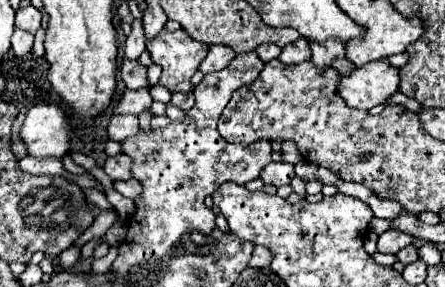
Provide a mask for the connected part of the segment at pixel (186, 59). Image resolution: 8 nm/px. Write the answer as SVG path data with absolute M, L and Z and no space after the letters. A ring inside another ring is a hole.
M162 30L156 38L146 42L146 52L152 62L162 66L160 84L174 92L192 92L192 74L206 58L210 46L192 40L184 30Z

